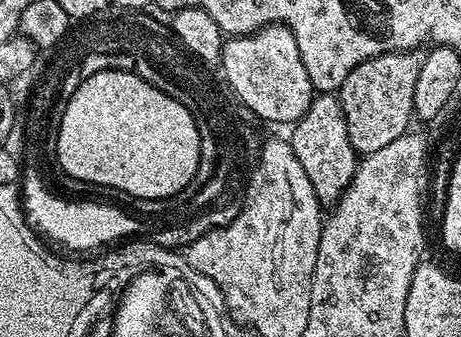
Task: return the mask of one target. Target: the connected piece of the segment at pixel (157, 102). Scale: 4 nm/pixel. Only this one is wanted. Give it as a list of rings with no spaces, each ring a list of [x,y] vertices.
[[[102,71],[101,73],[93,73],[93,77],[80,82],[78,89],[73,93],[73,97],[65,109],[65,113],[61,117],[55,152],[59,158],[61,169],[65,169],[67,175],[72,175],[74,179],[79,179],[82,183],[96,183],[102,187],[121,189],[125,193],[137,196],[139,199],[171,199],[175,197],[178,191],[185,190],[189,185],[192,186],[195,174],[198,171],[200,124],[198,122],[195,123],[193,116],[195,115],[191,109],[187,108],[183,103],[178,103],[161,89],[149,85],[134,71]]]

